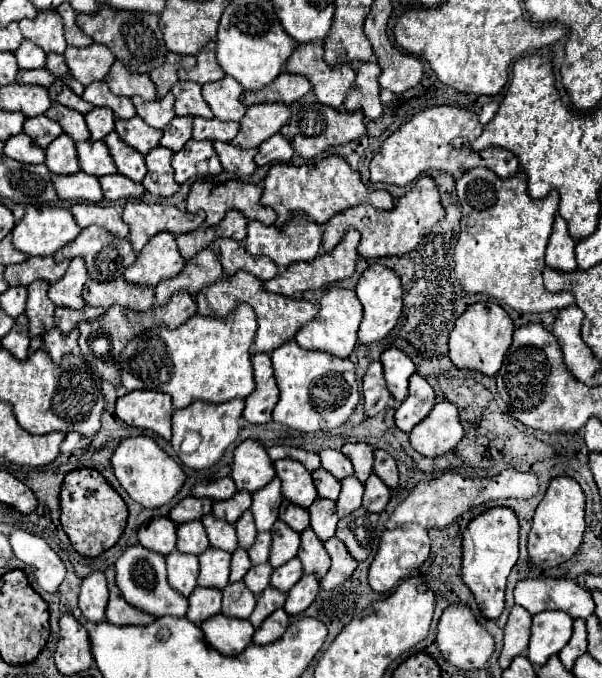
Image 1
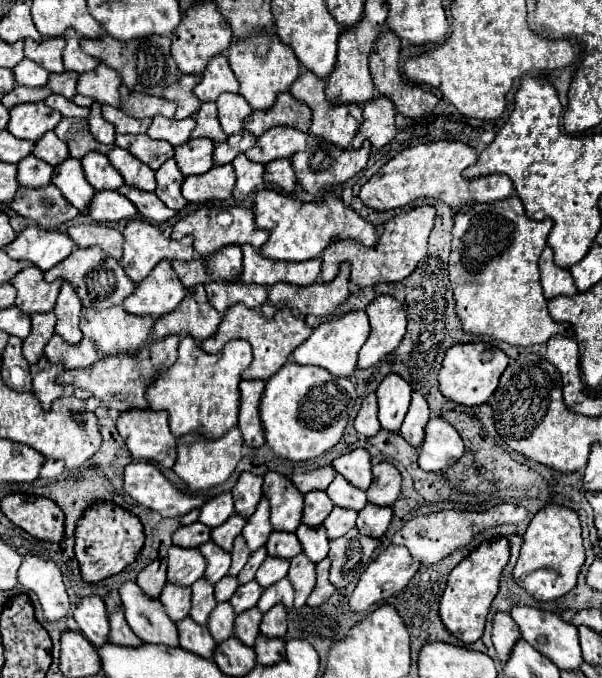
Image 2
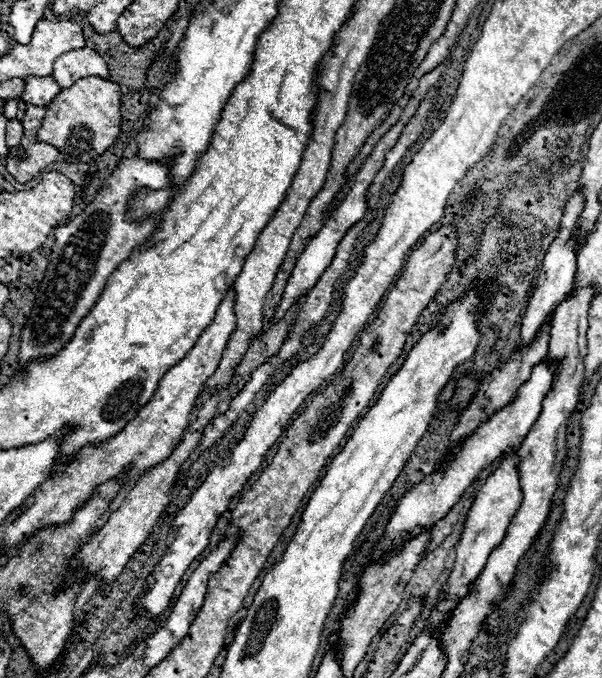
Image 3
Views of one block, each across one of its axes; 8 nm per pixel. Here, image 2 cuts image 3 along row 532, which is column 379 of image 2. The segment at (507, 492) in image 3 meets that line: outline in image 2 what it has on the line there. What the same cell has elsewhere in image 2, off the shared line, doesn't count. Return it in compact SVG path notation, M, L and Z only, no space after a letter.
M380 462L372 468L372 484L366 490L368 500L378 506L392 506L400 496L400 472L390 462Z

